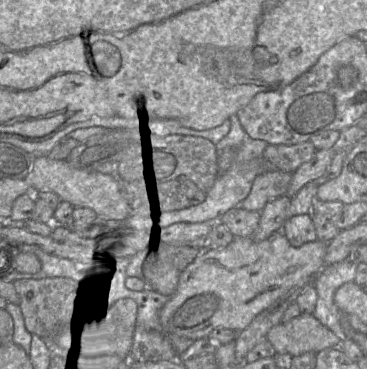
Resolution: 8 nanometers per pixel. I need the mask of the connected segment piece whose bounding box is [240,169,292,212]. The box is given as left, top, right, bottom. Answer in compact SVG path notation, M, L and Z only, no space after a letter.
M278 169L262 172L254 180L250 194L240 206L261 212L269 201L287 193L291 180L291 173Z

